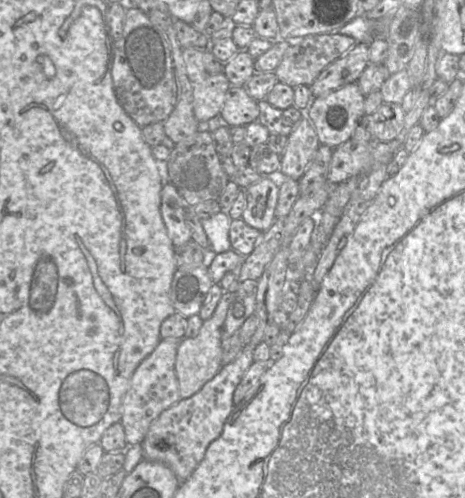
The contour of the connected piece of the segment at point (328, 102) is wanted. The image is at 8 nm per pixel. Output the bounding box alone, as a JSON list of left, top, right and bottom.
[305,82,365,149]

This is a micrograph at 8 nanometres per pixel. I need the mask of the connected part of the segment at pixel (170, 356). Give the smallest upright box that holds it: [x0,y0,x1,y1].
[120,339,182,446]

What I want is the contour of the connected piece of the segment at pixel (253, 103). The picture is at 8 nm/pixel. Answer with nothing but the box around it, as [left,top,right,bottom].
[220,85,258,127]

